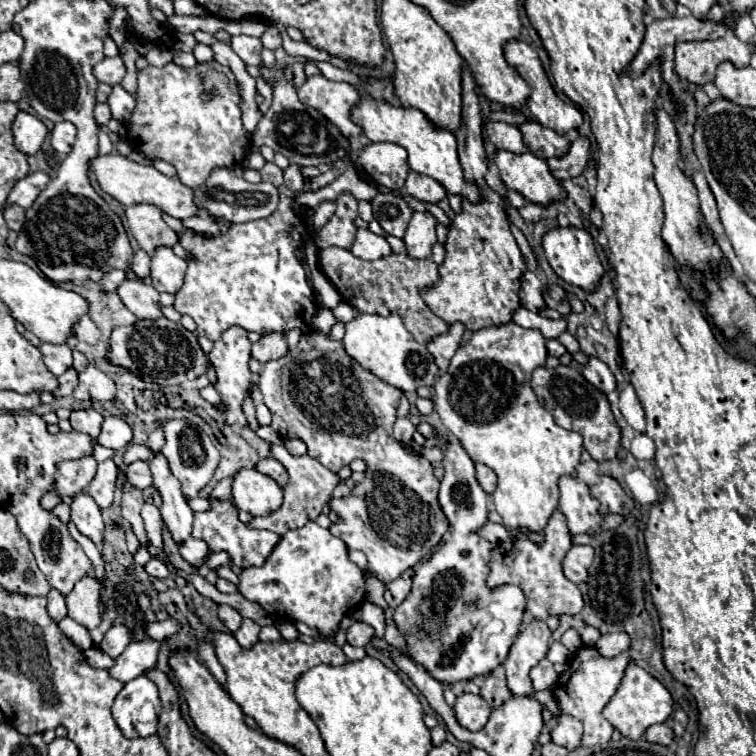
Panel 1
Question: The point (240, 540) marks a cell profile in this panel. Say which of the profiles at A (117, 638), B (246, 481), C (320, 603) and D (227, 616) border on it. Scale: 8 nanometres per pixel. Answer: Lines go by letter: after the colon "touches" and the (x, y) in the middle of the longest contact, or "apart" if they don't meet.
A: apart
B: touches (234, 504)
C: touches (266, 558)
D: apart

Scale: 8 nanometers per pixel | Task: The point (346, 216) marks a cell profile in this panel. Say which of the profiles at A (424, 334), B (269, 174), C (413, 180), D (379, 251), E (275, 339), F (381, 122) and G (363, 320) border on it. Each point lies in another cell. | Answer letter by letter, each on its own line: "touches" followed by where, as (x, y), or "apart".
A: touches (335, 246)
B: apart
C: apart
D: touches (354, 239)
E: apart
F: apart
G: apart

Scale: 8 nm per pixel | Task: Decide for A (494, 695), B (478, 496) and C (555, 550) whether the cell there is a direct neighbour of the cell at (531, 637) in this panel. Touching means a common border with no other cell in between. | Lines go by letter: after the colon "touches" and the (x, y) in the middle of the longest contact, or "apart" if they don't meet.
A: touches (505, 680)
B: touches (510, 648)
C: touches (538, 619)

